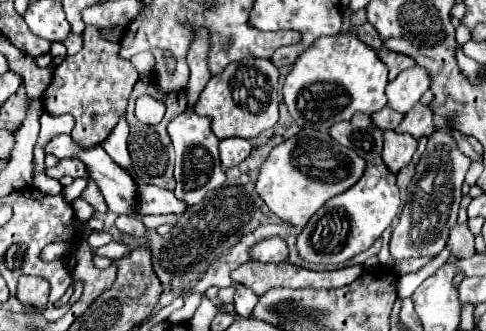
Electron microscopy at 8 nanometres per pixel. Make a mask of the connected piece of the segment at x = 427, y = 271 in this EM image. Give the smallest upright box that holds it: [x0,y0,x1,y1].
[397,246,451,298]

